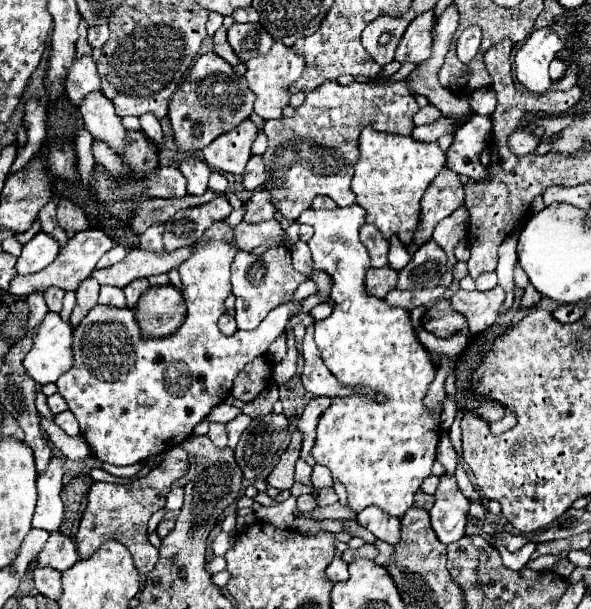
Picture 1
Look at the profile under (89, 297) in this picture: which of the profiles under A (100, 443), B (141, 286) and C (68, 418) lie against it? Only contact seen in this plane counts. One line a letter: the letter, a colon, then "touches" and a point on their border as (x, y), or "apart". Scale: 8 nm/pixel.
A: touches (85, 315)
B: apart
C: apart

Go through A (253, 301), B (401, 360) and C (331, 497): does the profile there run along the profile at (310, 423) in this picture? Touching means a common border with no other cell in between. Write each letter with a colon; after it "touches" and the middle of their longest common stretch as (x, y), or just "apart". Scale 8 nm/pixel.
A: apart
B: touches (317, 426)
C: apart

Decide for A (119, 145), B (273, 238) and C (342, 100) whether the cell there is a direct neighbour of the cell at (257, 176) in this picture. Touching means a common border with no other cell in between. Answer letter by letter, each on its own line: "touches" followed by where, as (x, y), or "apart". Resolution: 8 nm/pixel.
A: apart
B: apart
C: touches (264, 170)

